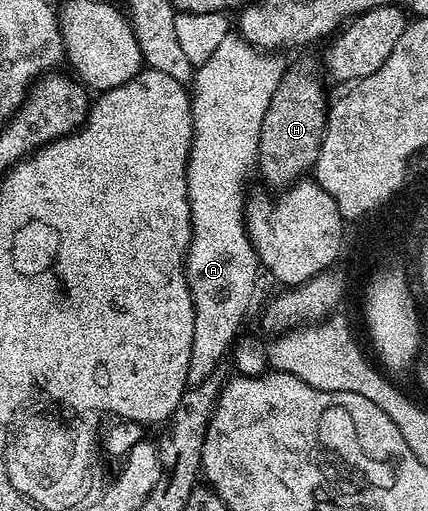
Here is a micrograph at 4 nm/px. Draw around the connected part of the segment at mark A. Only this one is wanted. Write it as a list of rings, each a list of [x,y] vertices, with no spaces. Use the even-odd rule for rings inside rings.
[[[229,32],[210,58],[198,66],[190,83],[192,147],[188,153],[186,184],[192,213],[192,239],[188,245],[188,256],[184,260],[184,274],[188,277],[190,296],[194,300],[194,348],[190,348],[189,386],[202,384],[210,372],[221,369],[220,361],[223,358],[225,360],[241,333],[240,325],[256,294],[258,259],[256,249],[248,239],[248,226],[244,222],[244,181],[257,165],[262,120],[266,116],[266,108],[270,108],[270,96],[274,96],[286,69],[285,63],[280,63],[276,58],[279,57],[275,53],[265,52]]]

